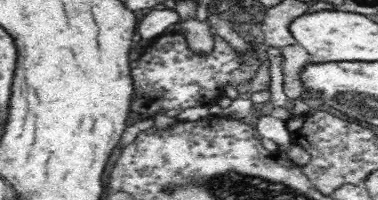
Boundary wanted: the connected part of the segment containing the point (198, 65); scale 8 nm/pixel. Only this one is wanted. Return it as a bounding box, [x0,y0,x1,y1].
[129,32,260,126]

